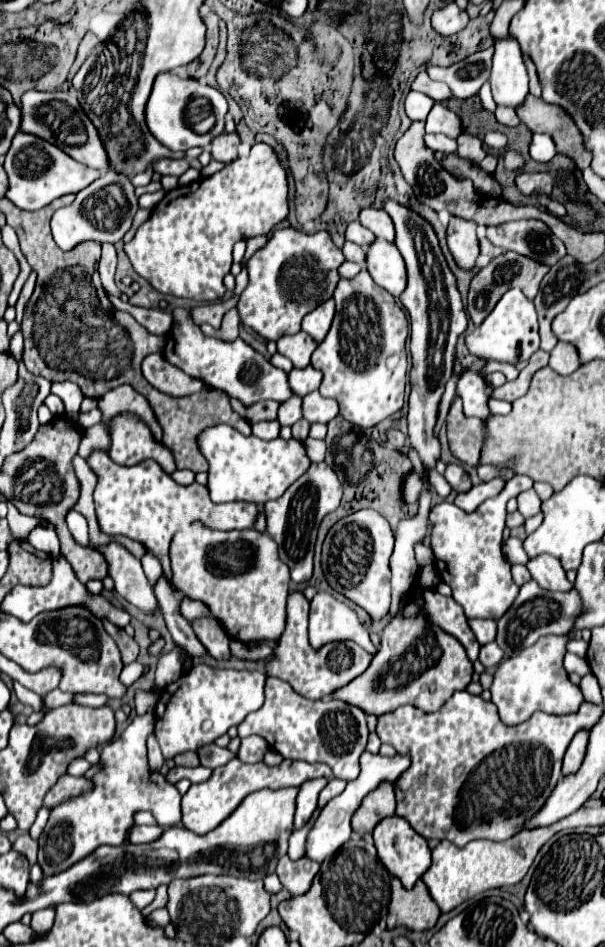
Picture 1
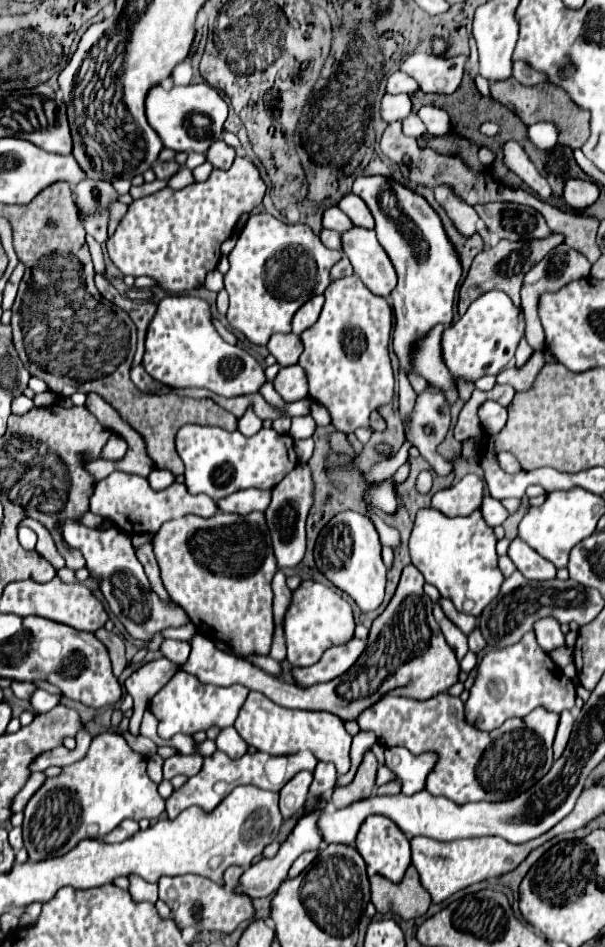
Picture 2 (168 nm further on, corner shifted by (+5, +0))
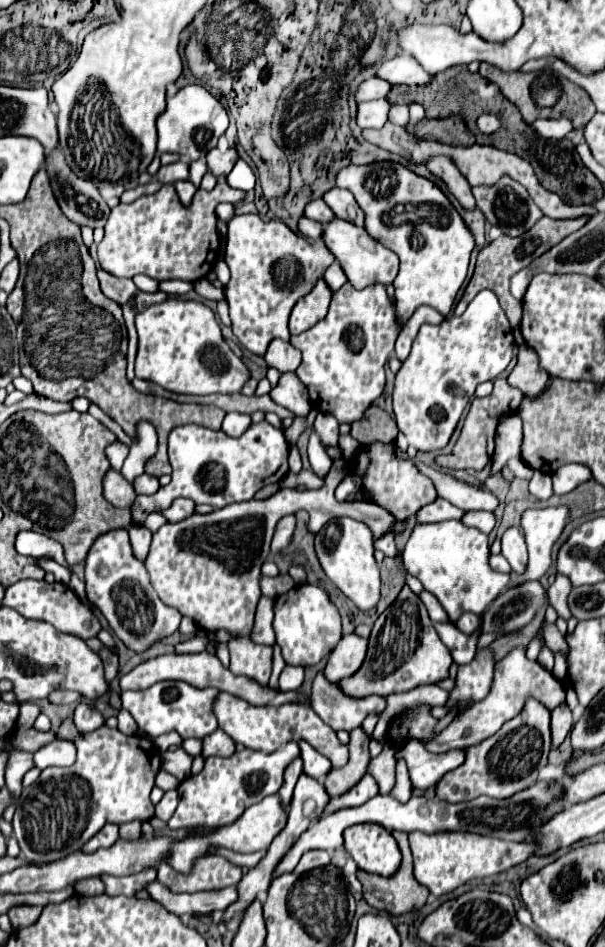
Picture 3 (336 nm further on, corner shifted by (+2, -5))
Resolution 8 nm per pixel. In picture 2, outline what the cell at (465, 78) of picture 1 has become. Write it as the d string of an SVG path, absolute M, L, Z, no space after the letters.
M427 53L407 55L399 71L413 77L423 93L453 93L463 77L467 57L433 57Z

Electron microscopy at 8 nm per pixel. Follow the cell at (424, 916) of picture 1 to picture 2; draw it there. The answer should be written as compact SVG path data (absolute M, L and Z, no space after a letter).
M409 865L401 883L387 881L387 877L373 875L371 883L371 901L379 913L395 913L403 919L415 919L425 915L431 905L427 889L419 883L417 869Z

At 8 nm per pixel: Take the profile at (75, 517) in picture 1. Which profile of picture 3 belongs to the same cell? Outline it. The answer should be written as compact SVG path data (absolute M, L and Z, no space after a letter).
M112 530L96 538L86 556L86 592L88 600L100 608L116 636L134 652L148 650L154 642L174 634L182 614L166 606L154 592L142 562L132 556L128 530Z

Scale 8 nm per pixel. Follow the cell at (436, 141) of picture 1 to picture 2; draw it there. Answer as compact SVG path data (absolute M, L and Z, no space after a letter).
M417 113L407 115L401 123L403 123L403 133L405 133L405 135L411 135L411 137L415 137L415 139L419 139L419 137L423 137L423 135L427 133L427 129L425 129L425 125L421 123L421 119L417 117Z

